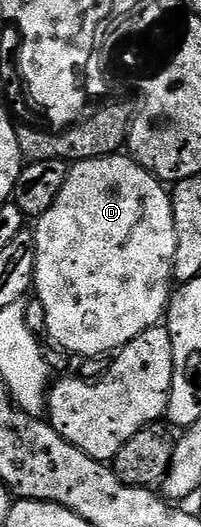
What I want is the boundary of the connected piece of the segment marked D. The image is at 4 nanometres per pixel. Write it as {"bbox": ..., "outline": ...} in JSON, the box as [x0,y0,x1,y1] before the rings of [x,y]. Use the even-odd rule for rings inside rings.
{"bbox":[34,154,178,358],"outline":[[[128,154],[103,156],[93,160],[75,161],[68,169],[66,186],[62,186],[62,194],[54,198],[54,206],[46,210],[34,225],[36,233],[36,279],[34,281],[34,296],[40,299],[40,308],[44,311],[44,328],[48,336],[60,348],[73,352],[80,358],[100,358],[103,352],[115,353],[130,343],[138,334],[157,327],[165,319],[168,311],[168,301],[174,291],[174,262],[176,261],[176,247],[178,234],[174,226],[174,210],[169,189],[157,180],[151,172],[145,170],[137,160]]]}

